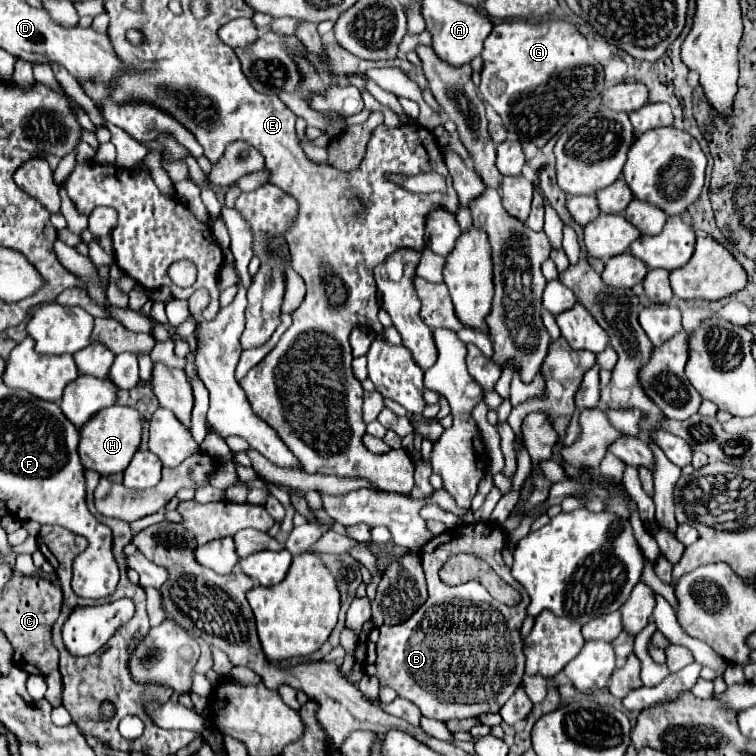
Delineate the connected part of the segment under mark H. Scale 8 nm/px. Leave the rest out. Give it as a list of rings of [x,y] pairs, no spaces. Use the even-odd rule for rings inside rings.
[[[110,406],[106,410],[100,410],[90,422],[86,422],[80,428],[80,460],[82,466],[88,470],[94,470],[102,476],[124,472],[126,466],[130,464],[134,452],[138,450],[142,440],[142,420],[140,412],[136,408],[126,408],[126,406]]]

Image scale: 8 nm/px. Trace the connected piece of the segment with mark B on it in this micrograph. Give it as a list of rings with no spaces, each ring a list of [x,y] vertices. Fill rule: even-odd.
[[[478,522],[478,524],[460,524],[456,528],[450,528],[442,532],[440,536],[432,538],[422,548],[422,566],[428,582],[428,600],[418,608],[406,622],[398,626],[380,626],[374,628],[366,642],[366,672],[376,676],[382,686],[390,686],[396,690],[400,698],[410,700],[416,704],[426,718],[434,718],[440,722],[448,722],[452,718],[476,718],[484,712],[498,712],[506,700],[516,692],[516,688],[522,684],[524,676],[524,642],[520,636],[520,626],[526,618],[526,608],[530,604],[528,592],[510,574],[510,568],[506,564],[500,564],[502,558],[502,546],[504,546],[506,534],[504,530],[494,522]],[[460,552],[472,552],[486,561],[492,569],[506,583],[512,584],[522,596],[522,602],[518,606],[506,606],[494,600],[488,590],[478,582],[468,582],[464,586],[446,586],[438,578],[438,570],[446,562],[448,556],[460,554]]]

